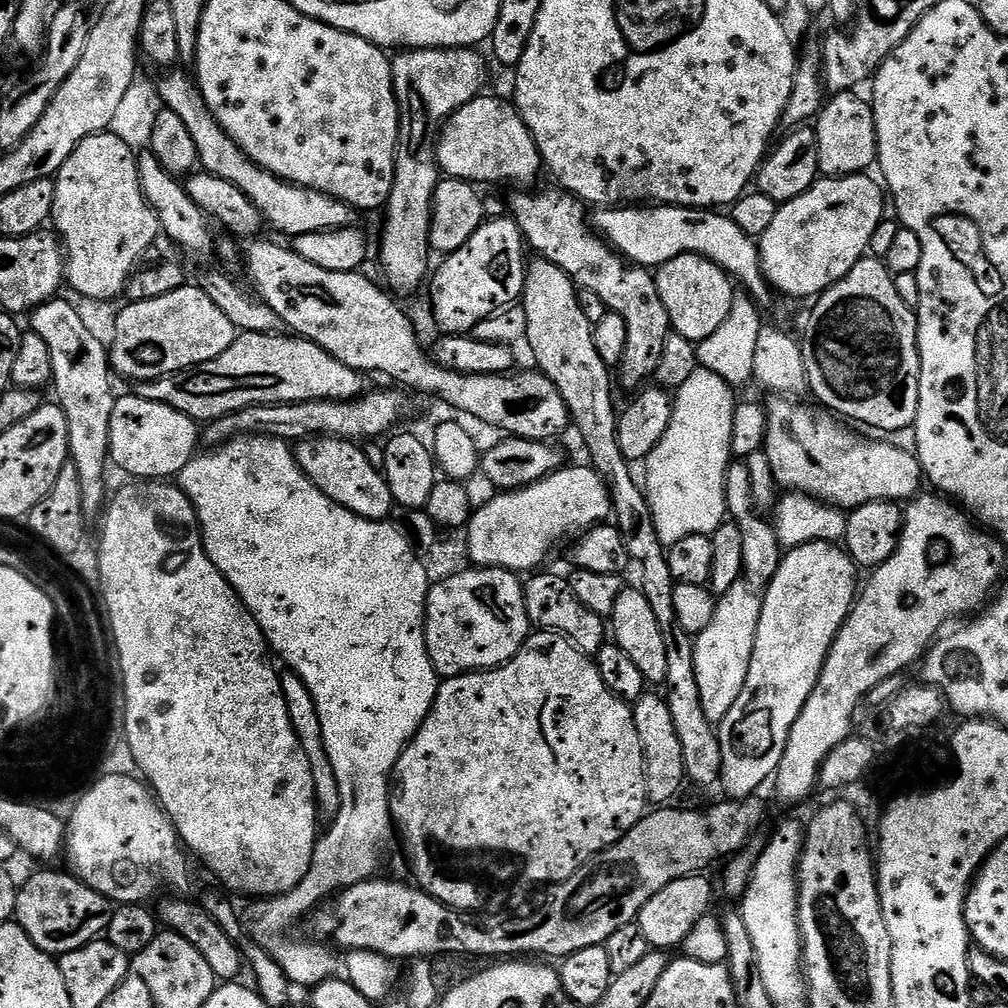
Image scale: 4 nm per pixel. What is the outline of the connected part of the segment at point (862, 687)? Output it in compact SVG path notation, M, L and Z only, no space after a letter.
M936 494L924 495L917 495L903 509L904 528L900 531L900 545L886 563L869 575L872 577L869 578L868 585L865 588L863 585L862 591L857 595L836 641L828 651L822 674L810 698L806 698L802 714L798 714L790 730L786 750L782 754L782 762L778 762L774 780L775 783L780 783L781 792L792 800L802 799L812 786L814 788L817 785L820 767L830 750L847 740L853 731L852 715L855 714L860 700L862 704L868 692L874 690L874 686L878 686L886 678L901 675L905 671L903 668L910 667L916 659L919 661L945 631L943 628L947 620L983 609L989 603L988 595L991 594L992 587L999 582L1000 575L1004 572L1005 545L995 535L977 527L955 503Z

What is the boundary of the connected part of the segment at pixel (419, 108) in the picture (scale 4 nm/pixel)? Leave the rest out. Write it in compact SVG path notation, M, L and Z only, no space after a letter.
M475 47L471 48L413 48L393 55L392 85L400 107L400 140L396 144L396 173L394 186L386 205L388 217L384 220L384 237L380 240L379 263L386 269L386 280L392 283L391 291L412 292L429 275L430 226L432 225L432 199L436 186L442 179L440 165L436 162L436 146L443 126L466 102L485 91L484 79L488 68Z

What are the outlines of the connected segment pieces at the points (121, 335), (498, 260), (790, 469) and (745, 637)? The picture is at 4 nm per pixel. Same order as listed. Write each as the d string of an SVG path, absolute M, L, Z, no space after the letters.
M185 286L162 298L137 300L127 306L116 320L112 344L110 340L110 364L132 382L157 380L160 376L185 372L187 368L210 362L226 351L238 335L230 318L214 306L211 295L200 286Z
M492 218L480 225L480 229L472 235L470 242L466 242L466 246L462 246L456 252L449 252L443 257L444 265L435 272L431 277L432 280L432 312L436 315L436 324L440 327L439 331L444 334L468 334L478 327L483 320L489 320L497 312L503 312L509 306L515 305L517 301L524 295L524 279L528 273L530 263L529 257L524 257L526 253L526 241L524 235L520 233L520 228L516 225L516 221L511 218Z
M788 398L777 400L780 401L768 408L768 436L764 440L763 450L768 453L773 476L781 489L795 490L821 502L827 501L841 510L851 510L875 500L908 502L921 491L920 462L909 449L907 452L904 448L895 448L880 440L859 440L850 429L840 425L843 423L835 415L819 407L792 405Z
M748 582L730 586L730 590L726 590L726 594L717 599L710 626L706 626L706 630L694 638L694 670L698 674L698 694L702 694L702 710L706 710L706 718L713 722L723 720L730 706L738 702L742 686L746 686L746 674L754 654L754 638L758 634L762 599L761 593L751 587L755 588Z

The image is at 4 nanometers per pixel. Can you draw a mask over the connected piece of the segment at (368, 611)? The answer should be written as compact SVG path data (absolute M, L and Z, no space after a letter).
M244 434L241 435L239 438L233 438L217 447L215 450L208 450L212 452L208 452L203 456L203 454L197 454L193 456L191 464L186 465L184 467L184 471L180 473L178 477L178 484L179 487L184 489L185 494L187 496L192 497L192 505L194 506L194 510L196 511L196 517L198 518L198 522L200 523L200 536L204 540L204 549L206 550L206 554L210 558L210 562L214 562L214 566L218 566L218 570L221 572L222 575L226 578L226 582L230 582L230 586L233 590L238 594L238 598L243 602L246 607L248 608L248 613L250 613L254 619L256 620L256 625L260 628L261 632L264 634L264 638L269 649L272 648L274 651L277 652L278 655L281 656L282 659L285 660L287 667L291 669L291 671L295 672L297 675L300 676L302 682L305 683L306 689L309 690L310 694L313 695L314 706L317 707L318 717L321 718L322 722L322 738L325 739L325 752L329 756L330 766L333 767L334 778L337 779L337 786L338 786L338 794L341 796L341 808L338 810L336 814L336 819L327 825L326 830L328 833L321 835L316 842L316 849L314 850L314 854L312 855L312 865L310 866L310 870L306 874L306 878L302 878L302 882L298 882L298 886L294 889L293 892L287 892L286 894L282 894L281 896L269 896L267 898L256 898L251 901L252 904L249 906L248 909L242 912L242 919L243 919L243 926L245 931L251 936L253 942L258 946L262 946L268 953L274 957L274 959L278 962L278 966L282 966L282 970L288 976L289 981L293 985L296 984L308 984L307 986L315 986L321 984L323 980L329 979L333 975L332 972L336 968L336 960L334 957L331 956L330 953L327 952L324 948L319 948L316 944L291 944L288 941L288 936L284 931L287 928L292 927L296 920L300 919L302 916L306 915L308 911L311 910L312 907L315 906L319 900L324 900L327 898L328 895L331 897L333 894L339 894L344 891L346 888L353 888L355 884L361 884L363 880L371 880L373 877L377 875L376 867L380 864L380 851L384 848L384 843L387 842L388 839L392 836L392 820L394 824L394 808L393 805L390 803L388 804L388 792L390 796L390 785L393 783L394 780L394 773L396 771L396 763L400 760L400 756L404 753L404 747L410 743L411 740L418 734L418 730L422 726L422 722L426 722L426 718L430 714L430 710L434 706L434 702L436 701L436 695L438 694L438 690L440 689L440 685L442 683L441 677L437 676L436 674L436 667L432 665L432 659L430 658L430 654L428 653L428 647L426 646L426 634L424 633L424 611L428 609L428 589L430 587L430 579L428 580L428 572L424 569L425 561L421 559L421 557L416 556L414 554L414 550L410 550L410 542L406 542L406 538L402 538L402 534L396 529L395 523L392 522L381 522L379 520L367 520L366 518L362 518L358 514L354 514L350 510L346 510L342 507L341 504L338 502L334 502L329 498L326 494L322 494L322 490L318 490L318 486L314 486L314 482L310 482L310 478L300 469L300 463L296 460L295 451L290 447L289 441L286 440L273 440L271 436L258 436L255 434Z

